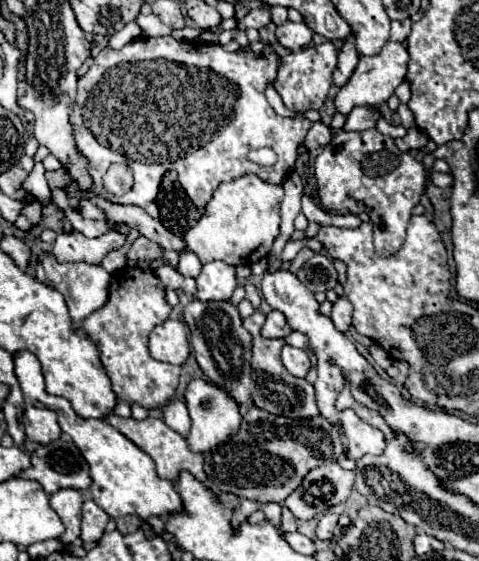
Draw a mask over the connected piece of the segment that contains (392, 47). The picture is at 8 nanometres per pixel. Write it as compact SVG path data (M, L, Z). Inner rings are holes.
M393 41L385 43L379 55L373 55L373 57L361 55L353 75L349 77L349 81L343 87L339 87L339 91L335 95L337 111L347 115L357 105L379 105L379 103L385 103L395 93L395 89L403 83L405 73L407 73L407 63L409 63L407 49L401 43L393 43Z

